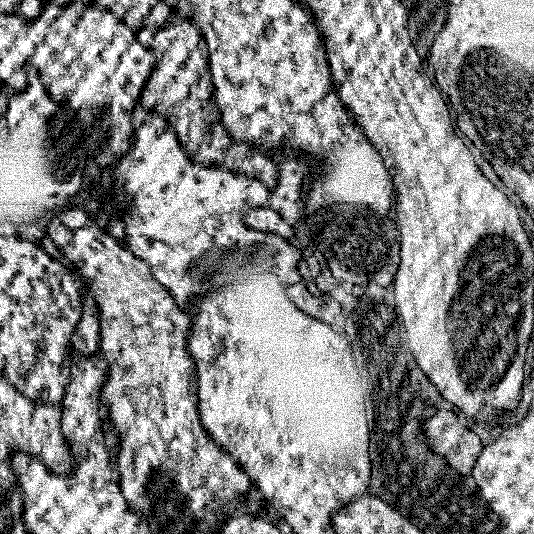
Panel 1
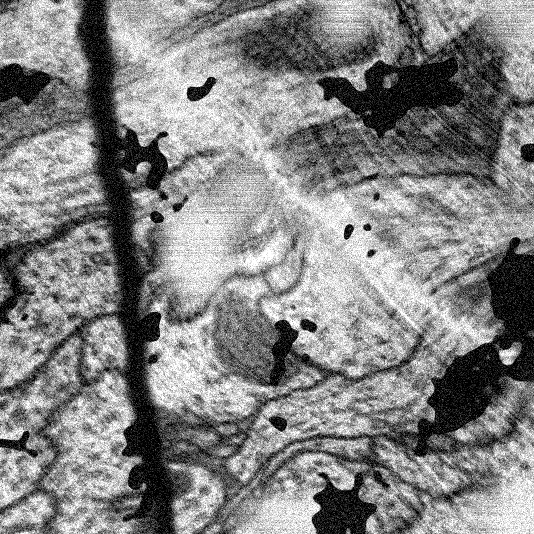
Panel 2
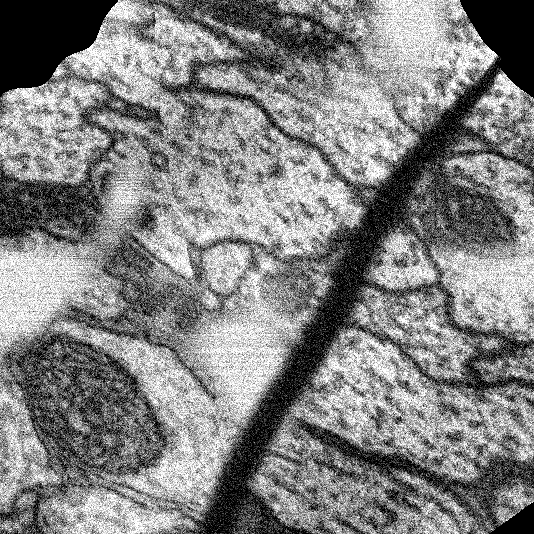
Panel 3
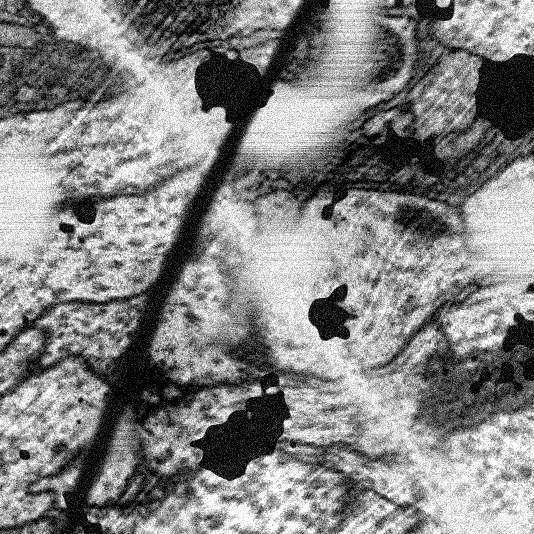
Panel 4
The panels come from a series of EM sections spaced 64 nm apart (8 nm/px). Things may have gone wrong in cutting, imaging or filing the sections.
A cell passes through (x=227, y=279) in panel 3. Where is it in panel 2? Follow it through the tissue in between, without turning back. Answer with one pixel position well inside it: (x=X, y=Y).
(x=279, y=278)

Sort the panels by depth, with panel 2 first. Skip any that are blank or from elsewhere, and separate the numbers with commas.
2, 1, 4, 3

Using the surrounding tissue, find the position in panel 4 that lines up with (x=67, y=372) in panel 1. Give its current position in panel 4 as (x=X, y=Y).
(x=341, y=472)

